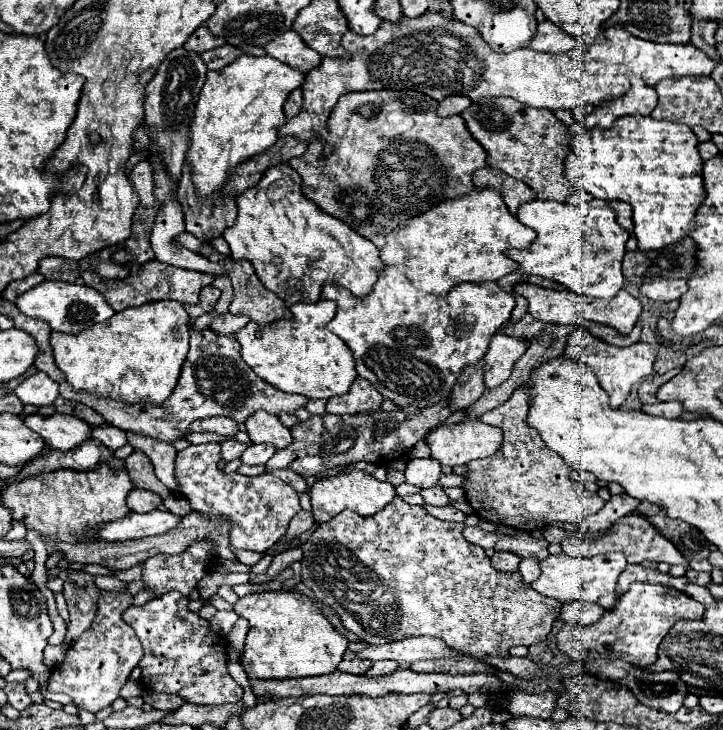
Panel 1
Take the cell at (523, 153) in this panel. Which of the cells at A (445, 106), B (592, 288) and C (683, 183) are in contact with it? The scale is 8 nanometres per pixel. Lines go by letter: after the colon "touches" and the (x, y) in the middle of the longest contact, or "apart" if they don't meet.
A: touches (465, 108)
B: touches (551, 199)
C: touches (564, 166)

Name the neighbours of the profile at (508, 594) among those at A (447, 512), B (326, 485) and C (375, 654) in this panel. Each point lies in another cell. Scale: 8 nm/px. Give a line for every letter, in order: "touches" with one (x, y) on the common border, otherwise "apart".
A: touches (441, 518)
B: touches (359, 514)
C: touches (417, 636)

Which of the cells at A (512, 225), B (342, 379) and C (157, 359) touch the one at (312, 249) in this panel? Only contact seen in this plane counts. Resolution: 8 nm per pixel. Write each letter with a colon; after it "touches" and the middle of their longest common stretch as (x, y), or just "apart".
A: touches (381, 258)
B: touches (305, 301)
C: apart

